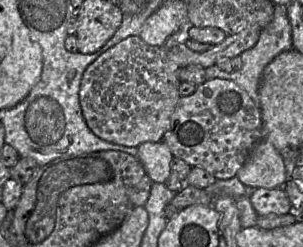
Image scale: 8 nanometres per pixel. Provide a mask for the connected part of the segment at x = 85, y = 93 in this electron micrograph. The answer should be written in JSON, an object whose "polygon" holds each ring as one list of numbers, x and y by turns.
{"polygon":[[252,25,227,36,223,42,202,53,190,50,184,43,168,39,162,46,145,43,139,36,130,36,101,53,85,70,79,91,83,117,90,130,99,138,118,145,138,147,144,142,161,142,168,129,170,117,180,98,178,71,188,65,208,68,222,58,234,58,252,48,259,40,263,28]]}

